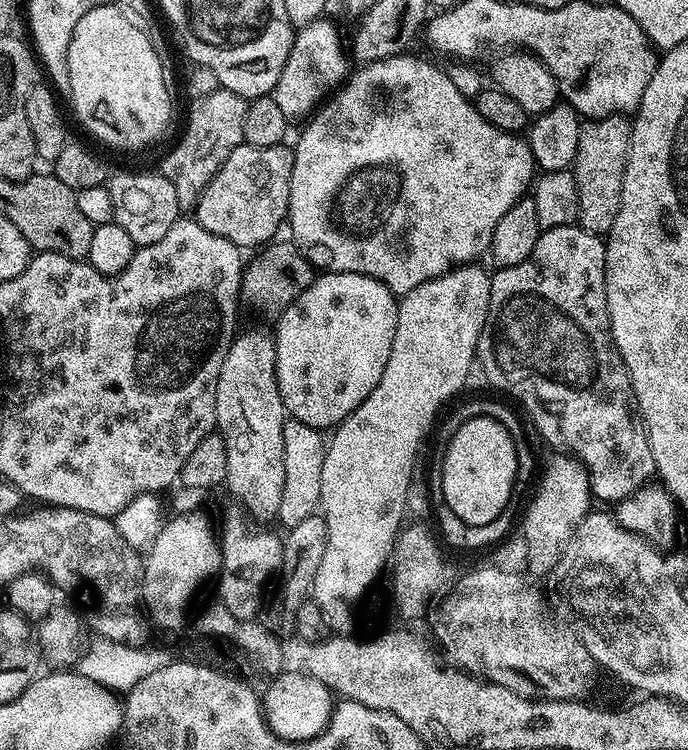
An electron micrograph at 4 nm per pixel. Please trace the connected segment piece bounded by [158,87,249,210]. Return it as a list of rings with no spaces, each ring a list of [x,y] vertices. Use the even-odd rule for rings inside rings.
[[[217,87],[216,92],[193,99],[192,109],[188,112],[188,125],[180,136],[180,141],[164,156],[158,165],[160,175],[174,186],[178,206],[182,210],[195,209],[200,195],[206,186],[218,174],[222,162],[234,154],[236,147],[245,143],[243,119],[246,118],[249,101],[230,90]]]

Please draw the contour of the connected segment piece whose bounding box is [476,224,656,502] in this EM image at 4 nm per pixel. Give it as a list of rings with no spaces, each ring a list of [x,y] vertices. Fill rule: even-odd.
[[[567,224],[557,228],[543,229],[534,242],[534,250],[518,266],[509,268],[496,268],[491,273],[492,285],[490,286],[490,310],[486,318],[486,326],[478,338],[476,355],[478,364],[484,367],[484,376],[497,388],[505,397],[513,396],[522,407],[528,411],[528,416],[532,419],[534,427],[540,431],[540,436],[549,444],[556,448],[557,453],[567,454],[583,465],[588,472],[588,484],[592,487],[592,495],[597,501],[613,500],[619,502],[632,497],[649,483],[648,479],[656,476],[656,463],[654,454],[650,454],[650,442],[647,435],[638,423],[634,415],[634,397],[632,395],[632,383],[628,377],[626,366],[622,362],[620,353],[616,350],[616,344],[612,340],[612,327],[608,321],[608,303],[606,302],[606,282],[604,281],[604,263],[606,262],[605,241],[593,232],[587,232],[585,228],[576,224]]]

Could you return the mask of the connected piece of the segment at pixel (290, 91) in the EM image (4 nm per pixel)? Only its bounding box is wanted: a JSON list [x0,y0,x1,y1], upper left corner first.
[272,20,349,121]

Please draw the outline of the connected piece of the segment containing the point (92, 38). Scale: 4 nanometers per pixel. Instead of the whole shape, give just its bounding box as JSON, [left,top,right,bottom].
[68,2,172,148]

